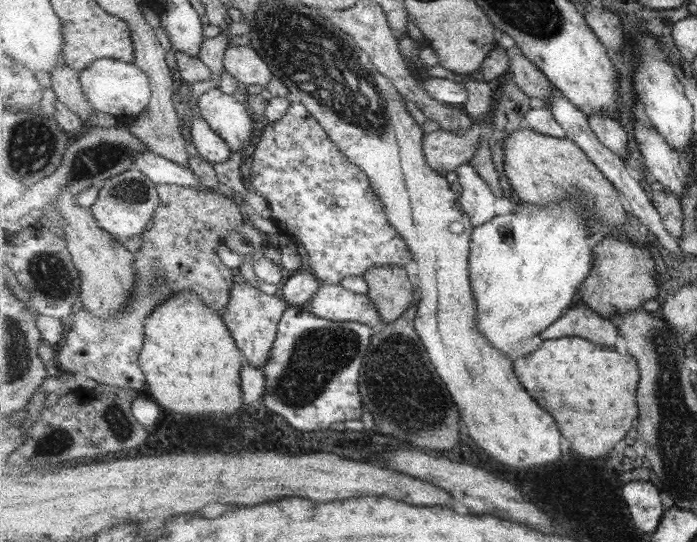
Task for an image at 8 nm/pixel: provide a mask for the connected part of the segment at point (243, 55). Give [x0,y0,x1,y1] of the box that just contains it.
[224,44,274,88]

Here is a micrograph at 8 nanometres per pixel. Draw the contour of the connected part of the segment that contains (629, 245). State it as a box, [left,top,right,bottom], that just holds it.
[578,235,659,318]

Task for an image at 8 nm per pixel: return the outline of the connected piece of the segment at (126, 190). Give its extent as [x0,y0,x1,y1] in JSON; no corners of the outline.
[92,166,161,243]

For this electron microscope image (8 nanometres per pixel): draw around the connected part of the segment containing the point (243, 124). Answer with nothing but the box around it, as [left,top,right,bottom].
[197,88,253,154]

